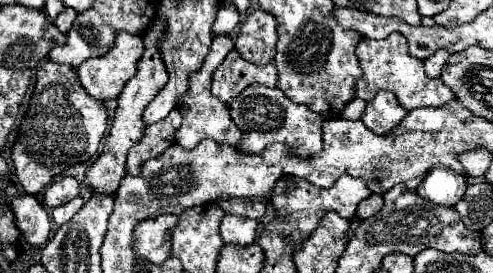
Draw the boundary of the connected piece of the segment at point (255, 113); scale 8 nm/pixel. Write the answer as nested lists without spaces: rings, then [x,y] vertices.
[[[249,85],[231,101],[229,105],[231,119],[243,133],[243,141],[239,143],[241,153],[261,153],[269,143],[287,143],[297,149],[299,155],[313,155],[321,151],[321,125],[323,117],[313,113],[307,105],[297,105],[285,93],[277,87],[265,87],[265,85]]]

